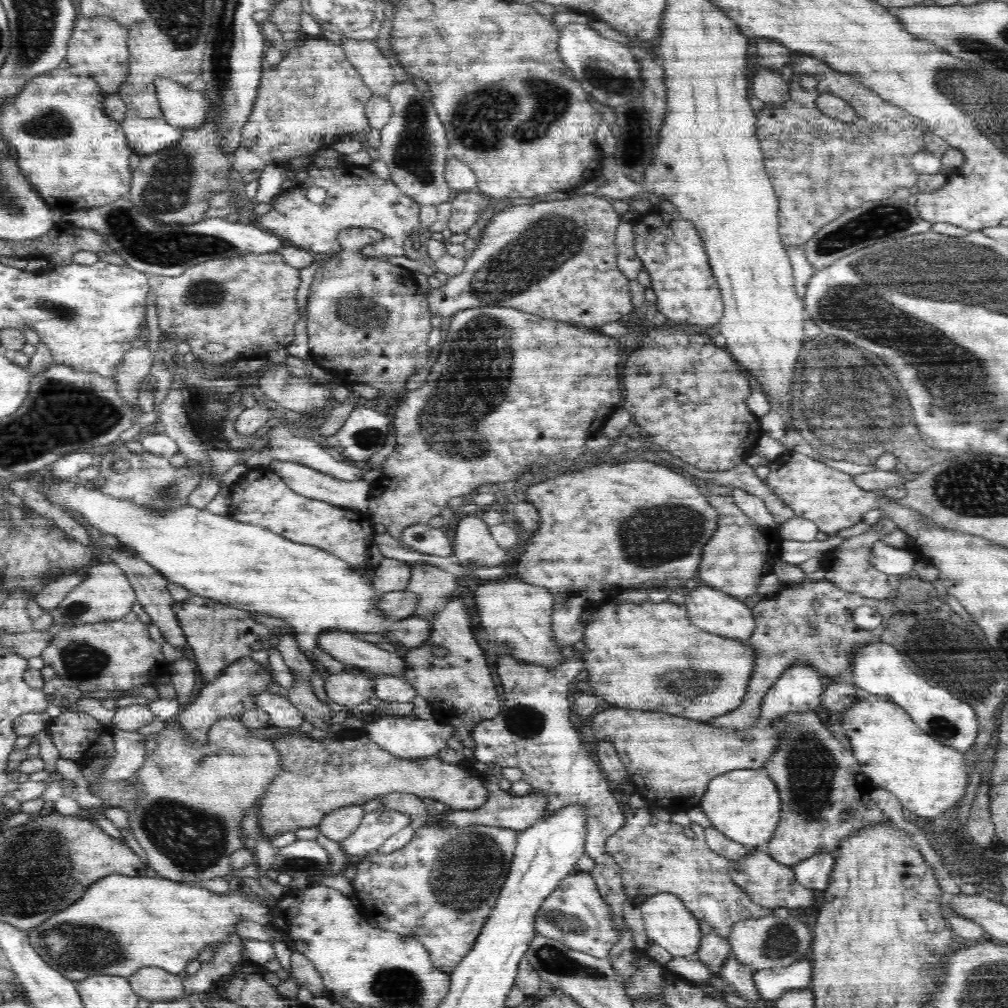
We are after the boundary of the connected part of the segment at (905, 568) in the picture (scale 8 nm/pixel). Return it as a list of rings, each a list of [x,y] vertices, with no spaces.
[[[882,544],[874,546],[870,553],[872,566],[887,575],[902,576],[914,570],[914,564],[918,561],[915,555],[910,555],[908,550],[888,549]]]

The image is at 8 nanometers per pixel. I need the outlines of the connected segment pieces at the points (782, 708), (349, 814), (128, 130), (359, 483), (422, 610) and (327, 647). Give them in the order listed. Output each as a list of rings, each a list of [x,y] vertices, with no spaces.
[[[796,660],[782,672],[763,698],[758,726],[769,726],[788,712],[810,712],[820,709],[825,679],[813,665]]]
[[[351,805],[331,811],[318,826],[318,830],[327,839],[336,841],[344,840],[361,824],[365,816],[362,805]]]
[[[126,116],[121,125],[133,152],[140,156],[171,147],[181,135],[181,129],[168,124],[163,118]]]
[[[271,465],[271,469],[288,488],[302,496],[326,501],[344,509],[367,512],[370,487],[366,479],[348,482],[313,468],[297,465]]]
[[[430,562],[410,563],[411,577],[405,590],[418,595],[418,608],[414,616],[432,620],[433,616],[446,606],[456,590],[458,582],[454,582],[454,575],[437,566],[430,566]]]
[[[323,631],[317,636],[317,645],[320,650],[324,650],[344,665],[351,664],[374,676],[402,676],[405,671],[402,651],[393,653],[380,649],[374,643],[358,639],[349,632]]]

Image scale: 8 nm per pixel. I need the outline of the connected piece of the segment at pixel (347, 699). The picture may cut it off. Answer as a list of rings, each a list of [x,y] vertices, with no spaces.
[[[364,673],[324,674],[324,689],[332,702],[349,708],[368,708],[368,700],[375,697],[374,681]]]

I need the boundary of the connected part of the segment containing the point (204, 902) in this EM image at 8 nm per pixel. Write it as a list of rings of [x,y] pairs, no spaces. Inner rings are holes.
[[[110,875],[104,877],[105,878],[96,881],[95,884],[92,884],[90,888],[87,889],[86,894],[84,894],[76,904],[72,904],[70,908],[66,908],[66,910],[54,914],[52,918],[44,920],[42,926],[38,926],[38,928],[34,928],[34,930],[28,932],[28,938],[30,938],[32,947],[34,947],[34,950],[38,952],[38,955],[46,961],[46,964],[57,969],[58,972],[62,973],[62,976],[73,981],[78,982],[79,980],[84,980],[88,976],[100,975],[128,977],[132,976],[136,970],[146,966],[163,968],[172,974],[178,975],[186,968],[186,966],[188,966],[188,964],[190,964],[190,960],[196,960],[196,958],[198,958],[198,954],[200,954],[204,948],[215,949],[218,948],[218,946],[222,946],[224,942],[228,942],[228,936],[236,932],[236,922],[238,922],[238,920],[252,920],[254,924],[260,924],[262,926],[270,924],[272,920],[270,908],[266,905],[256,903],[256,900],[254,900],[247,890],[240,885],[232,887],[230,894],[228,894],[228,892],[224,894],[215,894],[214,892],[210,892],[210,890],[206,890],[206,888],[200,888],[200,886],[177,883],[176,881],[167,880],[160,876]]]

